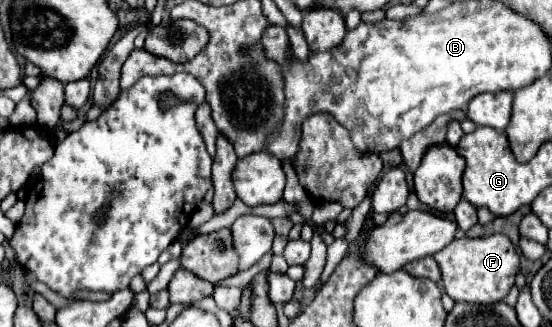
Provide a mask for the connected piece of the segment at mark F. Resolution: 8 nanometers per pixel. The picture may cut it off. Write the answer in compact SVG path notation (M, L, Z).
M494 234L488 238L452 240L434 258L442 270L442 282L446 294L454 302L474 302L474 304L502 302L508 296L520 272L520 256L514 244L504 234Z

